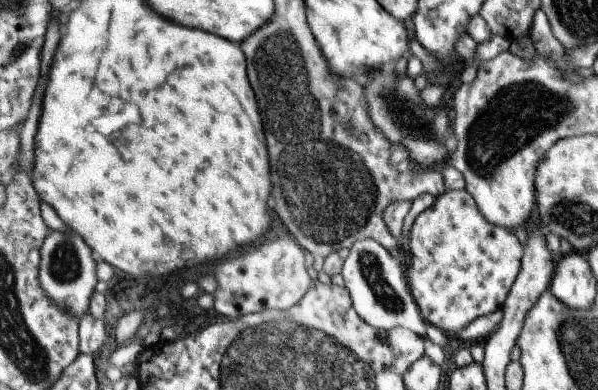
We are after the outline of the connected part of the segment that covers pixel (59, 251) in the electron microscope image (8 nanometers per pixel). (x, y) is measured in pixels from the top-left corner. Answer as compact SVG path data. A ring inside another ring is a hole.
M50 230L44 241L40 282L48 296L69 315L84 318L91 308L91 298L99 280L98 258L87 240L76 230Z

